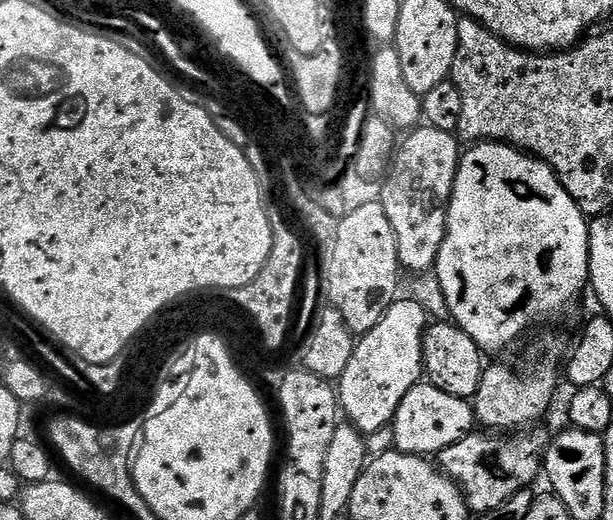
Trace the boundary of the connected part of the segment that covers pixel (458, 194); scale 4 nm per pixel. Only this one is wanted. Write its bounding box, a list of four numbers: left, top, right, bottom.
[433,142,591,353]

